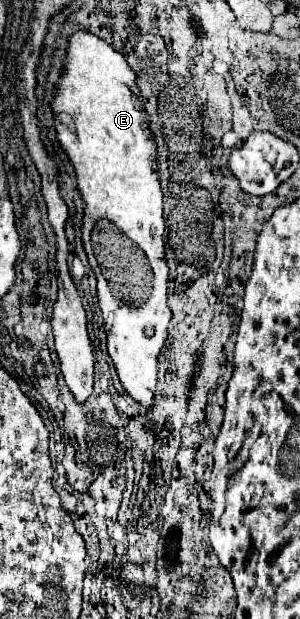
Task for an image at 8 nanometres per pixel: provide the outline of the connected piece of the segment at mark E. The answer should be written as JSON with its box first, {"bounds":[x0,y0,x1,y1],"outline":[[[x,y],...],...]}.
{"bounds":[51,30,171,408],"outline":[[[79,30],[69,38],[65,72],[59,80],[51,108],[55,116],[57,138],[77,172],[77,184],[85,200],[81,232],[85,252],[89,256],[89,266],[97,276],[99,306],[103,312],[109,356],[125,392],[145,408],[153,408],[157,362],[167,340],[167,326],[171,320],[171,310],[167,306],[169,266],[165,260],[163,192],[157,170],[157,146],[149,130],[149,114],[143,106],[137,76],[129,68],[123,54],[113,50],[99,36]]]}

